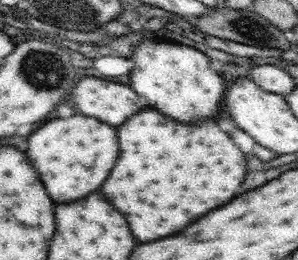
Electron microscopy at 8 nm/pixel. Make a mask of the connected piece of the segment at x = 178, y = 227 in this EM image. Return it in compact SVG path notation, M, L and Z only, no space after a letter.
M147 108L117 130L121 154L101 192L123 212L141 242L173 236L209 210L231 202L247 172L247 158L217 122L181 124Z

